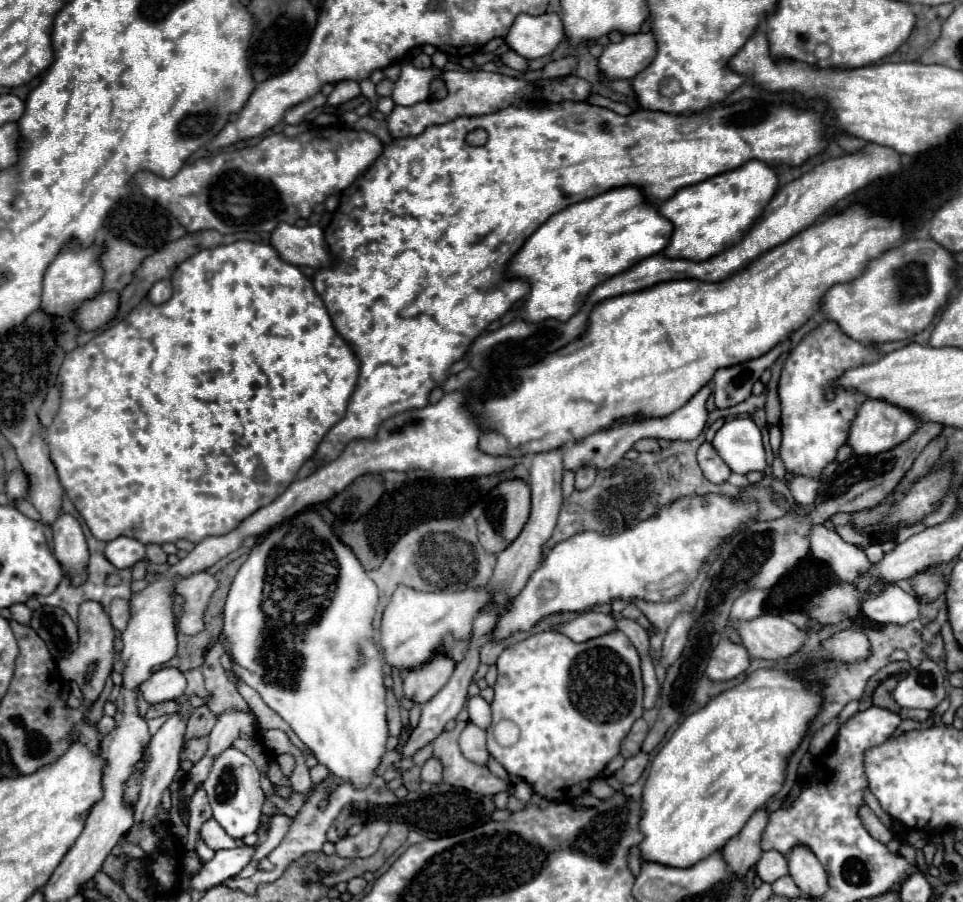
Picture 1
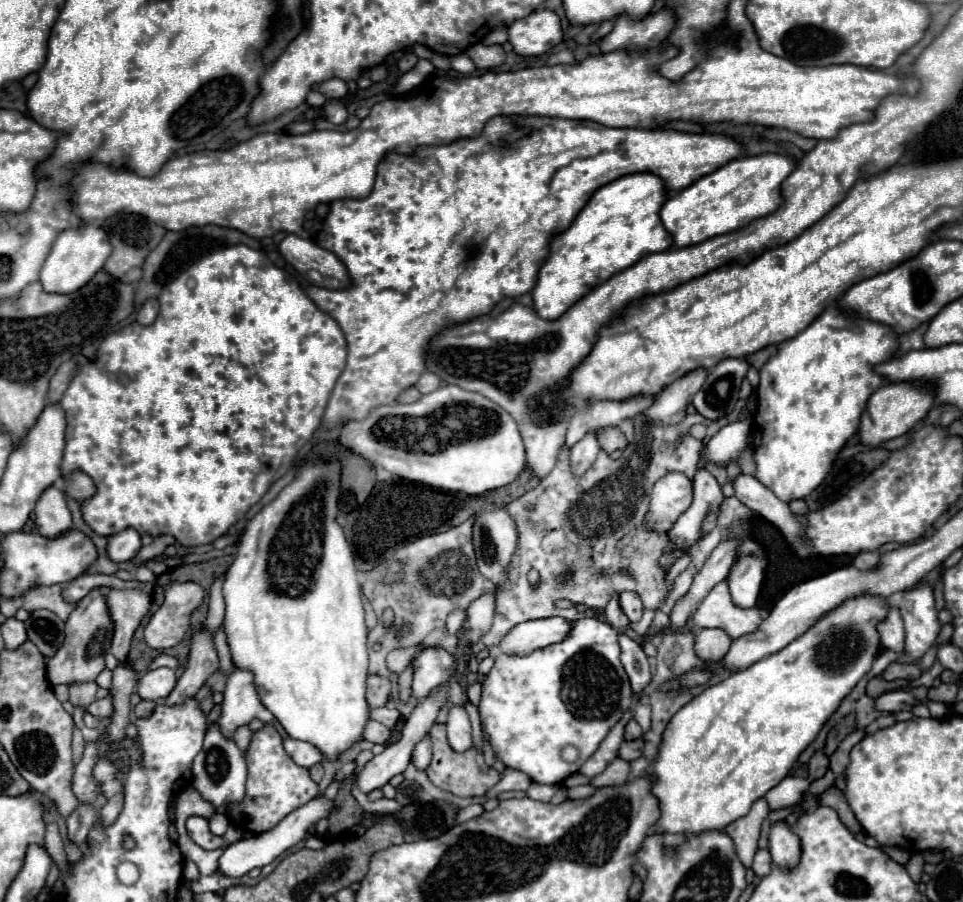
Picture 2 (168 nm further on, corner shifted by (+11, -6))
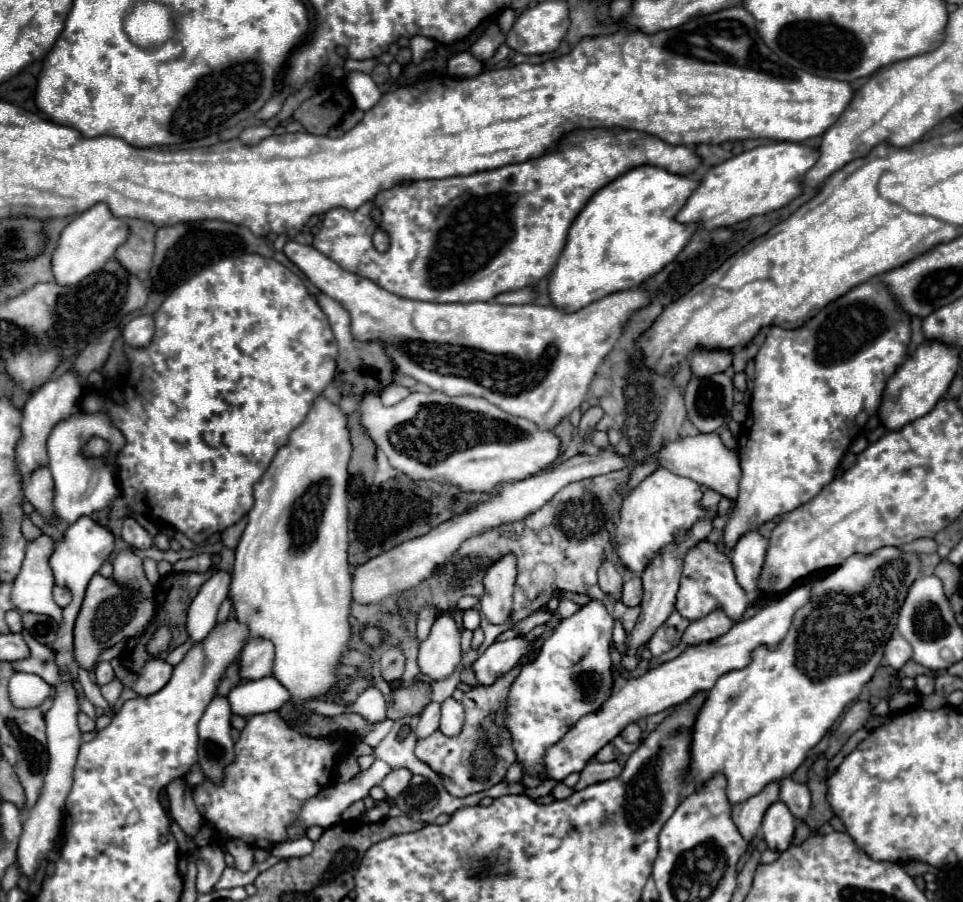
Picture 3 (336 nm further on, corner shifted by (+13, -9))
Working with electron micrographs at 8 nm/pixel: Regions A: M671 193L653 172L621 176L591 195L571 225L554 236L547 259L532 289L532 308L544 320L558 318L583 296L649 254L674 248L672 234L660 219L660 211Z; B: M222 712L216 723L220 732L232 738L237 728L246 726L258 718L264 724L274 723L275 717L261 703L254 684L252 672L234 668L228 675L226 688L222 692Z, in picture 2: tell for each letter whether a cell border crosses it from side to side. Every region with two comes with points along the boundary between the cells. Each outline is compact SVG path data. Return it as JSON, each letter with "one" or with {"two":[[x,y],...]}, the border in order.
{"A":"one","B":"one"}

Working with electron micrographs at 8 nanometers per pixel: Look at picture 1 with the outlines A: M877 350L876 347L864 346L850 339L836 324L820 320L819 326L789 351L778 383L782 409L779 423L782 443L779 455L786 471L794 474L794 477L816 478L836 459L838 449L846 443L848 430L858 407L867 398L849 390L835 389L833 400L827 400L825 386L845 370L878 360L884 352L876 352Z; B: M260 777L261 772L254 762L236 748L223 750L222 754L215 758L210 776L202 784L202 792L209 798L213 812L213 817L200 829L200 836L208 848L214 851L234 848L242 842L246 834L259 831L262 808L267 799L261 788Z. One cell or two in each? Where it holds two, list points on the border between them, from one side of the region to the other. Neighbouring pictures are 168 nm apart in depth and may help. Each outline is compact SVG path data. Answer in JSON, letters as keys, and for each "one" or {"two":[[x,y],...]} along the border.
{"A":"one","B":{"two":[[213,817],[233,839],[239,842]]}}

